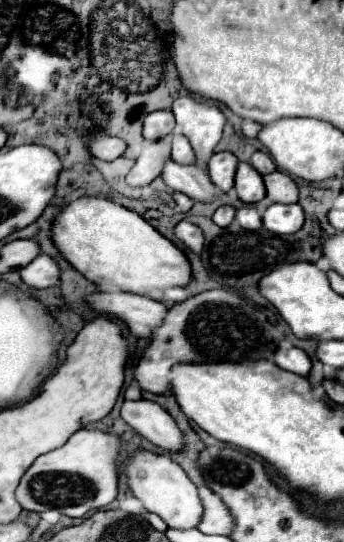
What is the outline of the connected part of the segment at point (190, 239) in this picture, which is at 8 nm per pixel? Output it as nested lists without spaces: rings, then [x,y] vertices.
[[[181,221],[181,223],[177,223],[173,227],[173,233],[175,233],[175,237],[187,249],[191,249],[195,255],[201,255],[201,249],[203,249],[203,233],[199,231],[199,227],[193,227],[193,223]]]

